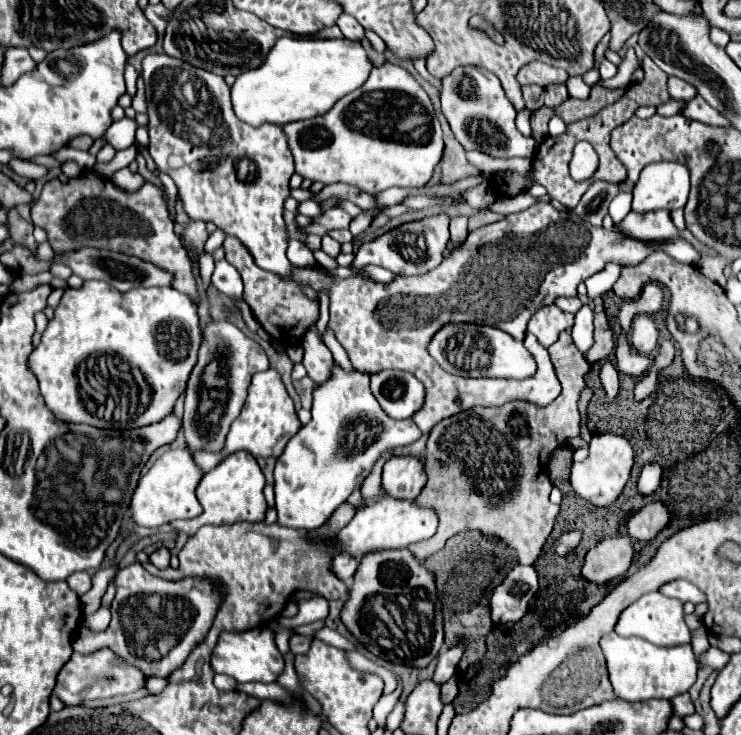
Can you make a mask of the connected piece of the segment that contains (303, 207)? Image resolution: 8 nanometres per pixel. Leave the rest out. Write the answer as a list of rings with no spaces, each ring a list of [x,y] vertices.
[[[304,201],[304,203],[300,203],[300,213],[308,215],[308,217],[318,217],[324,213],[324,209],[320,207],[318,201]]]

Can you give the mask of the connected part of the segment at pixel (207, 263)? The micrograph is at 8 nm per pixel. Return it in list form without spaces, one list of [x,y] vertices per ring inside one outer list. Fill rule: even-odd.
[[[203,250],[203,253],[199,260],[200,264],[200,275],[204,282],[210,283],[211,275],[215,268],[215,261],[213,258],[213,255],[210,253],[206,253],[205,250]]]

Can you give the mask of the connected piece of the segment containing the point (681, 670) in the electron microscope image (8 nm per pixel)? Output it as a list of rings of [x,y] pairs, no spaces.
[[[608,633],[600,641],[610,683],[614,687],[616,697],[624,701],[642,701],[642,699],[672,699],[684,691],[688,691],[696,681],[698,663],[694,659],[692,645],[678,647],[658,647],[644,639],[636,637],[620,637],[618,633]]]

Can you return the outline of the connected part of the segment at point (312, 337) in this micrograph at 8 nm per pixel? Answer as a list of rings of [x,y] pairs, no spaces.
[[[316,323],[306,331],[302,337],[302,347],[304,347],[304,367],[308,371],[308,377],[314,383],[322,383],[328,379],[328,371],[332,365],[332,353],[320,339],[320,333],[316,329]]]

